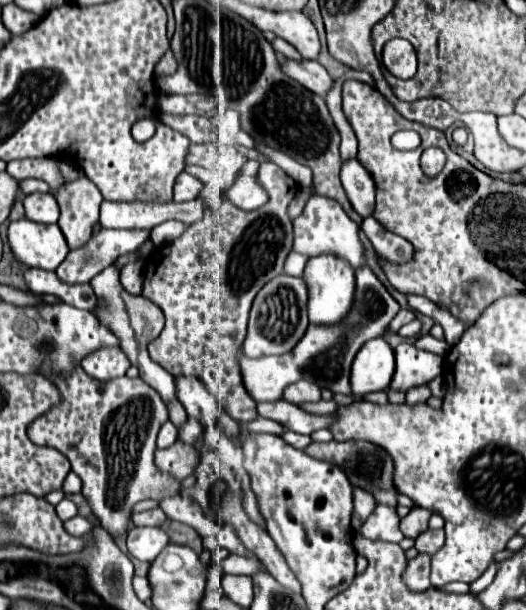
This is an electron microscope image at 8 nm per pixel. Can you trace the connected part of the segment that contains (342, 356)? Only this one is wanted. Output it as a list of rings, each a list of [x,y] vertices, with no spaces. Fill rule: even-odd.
[[[368,267],[356,269],[356,299],[352,303],[350,313],[336,325],[310,325],[306,335],[300,339],[300,343],[294,347],[292,355],[278,355],[278,357],[240,357],[240,371],[242,381],[250,397],[260,401],[278,401],[282,397],[282,391],[286,385],[296,383],[300,379],[318,383],[318,387],[326,387],[332,393],[344,393],[350,395],[350,365],[360,351],[360,347],[374,339],[382,337],[388,329],[388,323],[398,313],[400,305],[394,301],[394,297],[386,291],[386,287],[378,281],[378,277]]]

